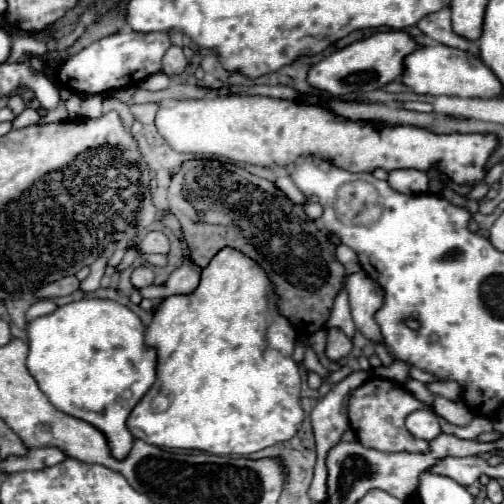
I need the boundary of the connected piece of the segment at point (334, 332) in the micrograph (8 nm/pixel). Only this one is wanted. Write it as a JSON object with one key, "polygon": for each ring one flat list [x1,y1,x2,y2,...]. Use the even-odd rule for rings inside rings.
{"polygon":[[326,328,328,332,328,340,326,340,326,356,332,360,332,362,338,362,340,358,348,356,348,352,352,350,352,342,350,338,338,330,338,328]]}

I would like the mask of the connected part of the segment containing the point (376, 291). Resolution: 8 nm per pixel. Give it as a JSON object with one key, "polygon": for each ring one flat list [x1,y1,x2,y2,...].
{"polygon":[[356,272,348,276,346,290,350,296,350,308,356,328,372,342,382,342,382,332,374,314,384,304,384,290,378,282,368,278,364,272]]}

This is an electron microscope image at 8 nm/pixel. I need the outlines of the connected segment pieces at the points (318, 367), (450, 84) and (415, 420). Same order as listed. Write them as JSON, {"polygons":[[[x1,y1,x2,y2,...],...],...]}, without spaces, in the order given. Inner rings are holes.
{"polygons":[[[306,350,304,366,306,366,308,370,312,370,312,372,320,374,322,378,326,378,326,376,328,376,328,370,326,370,326,368,320,364,320,360,318,360,318,356,316,356,316,352,314,352,314,350]],[[444,44,418,46,418,50,414,50,406,58,406,74,402,80,416,94,432,94,432,96,446,94,460,98,494,98,502,94,502,82,488,66,482,64,478,56]],[[422,408,422,410,416,410,416,412,408,414,406,428,414,436,418,436,422,440,432,440,432,438,436,438,442,432,438,416,432,410,428,410,428,408]]]}

